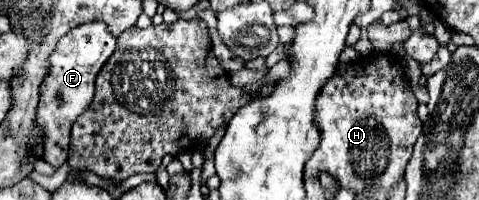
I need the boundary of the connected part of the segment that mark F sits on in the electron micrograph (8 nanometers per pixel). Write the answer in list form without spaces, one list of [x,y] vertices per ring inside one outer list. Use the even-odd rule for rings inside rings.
[[[90,22],[86,26],[78,26],[70,30],[70,34],[62,36],[54,54],[50,56],[50,74],[42,84],[42,98],[38,106],[38,124],[44,130],[44,160],[54,168],[60,168],[68,156],[70,130],[74,120],[90,106],[94,98],[94,80],[106,60],[112,56],[116,48],[116,38],[102,26],[100,22]]]

